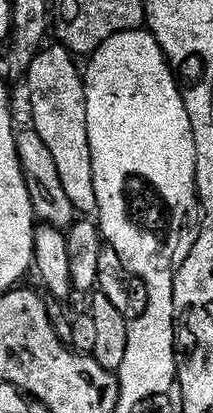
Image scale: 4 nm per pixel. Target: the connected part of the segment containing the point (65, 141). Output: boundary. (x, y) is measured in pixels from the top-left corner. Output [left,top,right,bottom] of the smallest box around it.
[28,46,97,213]

